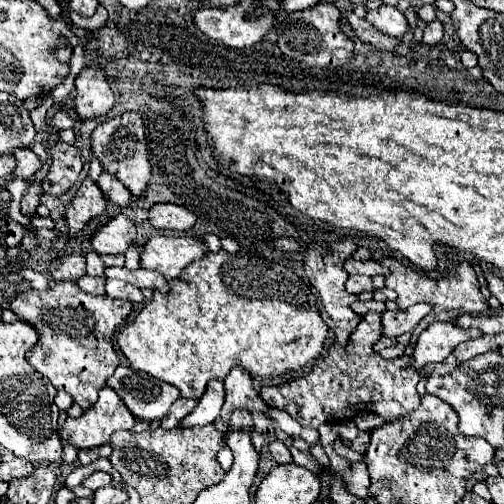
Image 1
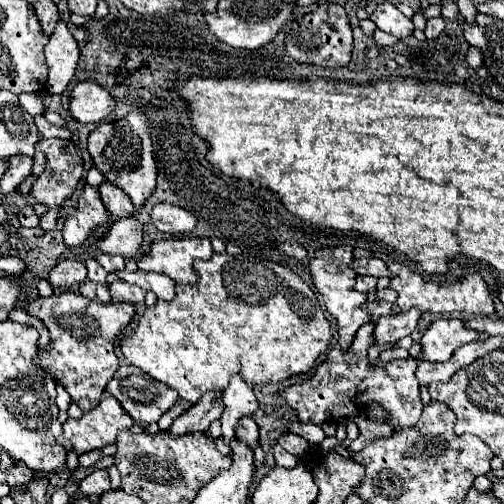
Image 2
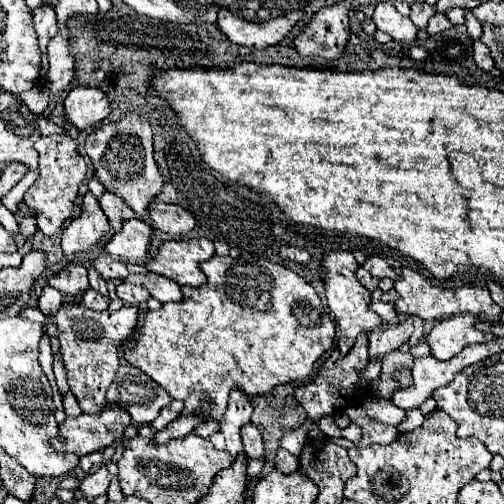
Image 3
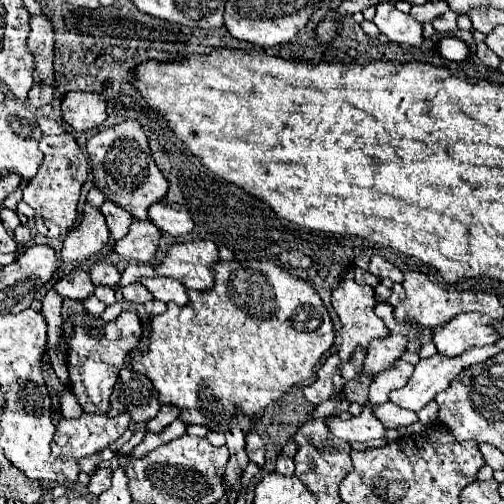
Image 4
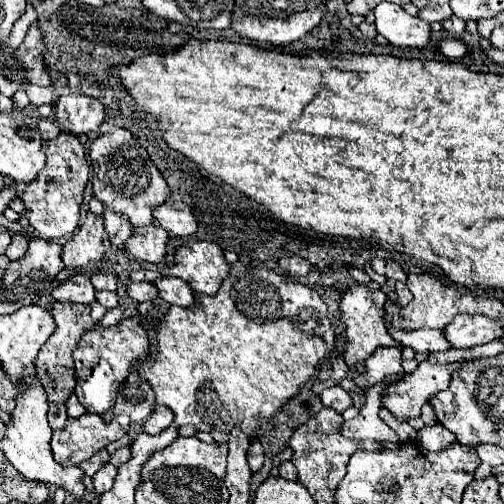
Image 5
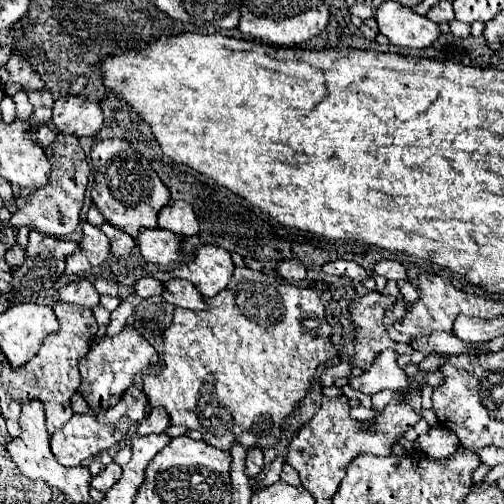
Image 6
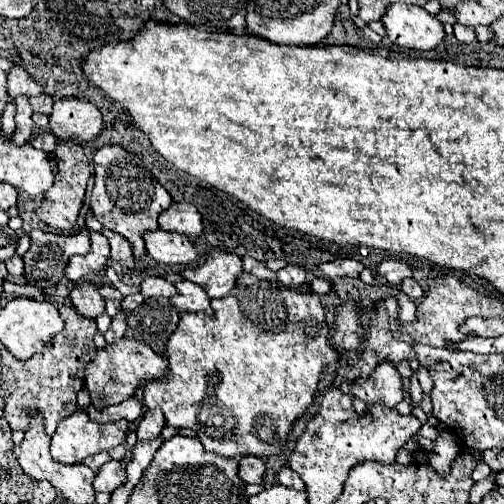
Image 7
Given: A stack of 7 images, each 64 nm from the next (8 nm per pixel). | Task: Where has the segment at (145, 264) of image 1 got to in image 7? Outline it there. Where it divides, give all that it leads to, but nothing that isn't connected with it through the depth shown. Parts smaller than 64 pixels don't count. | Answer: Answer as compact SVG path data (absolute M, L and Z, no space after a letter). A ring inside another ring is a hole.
M210 250L202 264L188 266L180 274L184 280L202 286L210 298L224 298L234 288L236 276L240 272L242 264L236 254Z

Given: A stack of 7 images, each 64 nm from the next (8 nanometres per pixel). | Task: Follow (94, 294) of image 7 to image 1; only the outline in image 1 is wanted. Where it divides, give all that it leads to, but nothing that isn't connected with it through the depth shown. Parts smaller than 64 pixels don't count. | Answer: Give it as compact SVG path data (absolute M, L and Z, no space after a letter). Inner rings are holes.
M68 254L54 258L50 262L50 274L54 280L70 280L76 282L80 276L86 274L86 264L82 254Z

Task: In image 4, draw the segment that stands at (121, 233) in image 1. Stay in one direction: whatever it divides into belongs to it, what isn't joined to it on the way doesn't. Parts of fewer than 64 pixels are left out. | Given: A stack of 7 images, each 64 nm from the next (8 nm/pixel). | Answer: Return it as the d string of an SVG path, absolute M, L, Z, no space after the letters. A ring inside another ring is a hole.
M132 220L128 234L122 240L116 240L112 250L134 262L152 264L158 248L158 238L160 238L160 230L150 220L146 222Z

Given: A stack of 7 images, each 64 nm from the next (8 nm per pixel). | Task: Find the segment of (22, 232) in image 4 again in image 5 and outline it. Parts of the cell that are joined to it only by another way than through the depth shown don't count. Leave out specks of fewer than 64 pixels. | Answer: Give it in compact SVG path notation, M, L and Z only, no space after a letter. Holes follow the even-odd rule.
M14 232L14 236L12 236L12 244L8 246L6 256L8 256L10 260L18 260L20 256L26 254L26 246L28 246L28 236L22 234L22 232Z

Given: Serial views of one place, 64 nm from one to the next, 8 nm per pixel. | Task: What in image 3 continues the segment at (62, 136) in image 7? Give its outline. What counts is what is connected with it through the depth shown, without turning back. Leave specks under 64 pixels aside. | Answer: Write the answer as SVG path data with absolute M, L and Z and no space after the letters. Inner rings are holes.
M72 88L68 98L64 100L66 118L76 128L88 128L102 122L110 112L112 104L104 92L98 88Z

